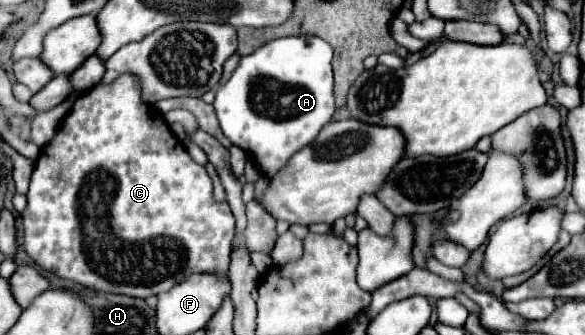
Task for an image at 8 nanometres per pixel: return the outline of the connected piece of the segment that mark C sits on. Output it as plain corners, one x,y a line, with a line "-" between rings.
123,74
109,86
95,86
87,94
79,96
73,104
71,112
61,122
55,138
41,150
41,156
37,160
35,172
31,176
31,186
27,192
27,208
21,214
23,220
23,236
25,236
25,252
45,270
51,270
63,278
69,278
73,282
79,282
87,288
99,290
99,292
115,292
125,294
133,298
149,298
155,294
161,294
169,288
173,288
175,282
181,282
183,278
197,274
197,272
227,272
229,268
229,254
231,254
231,242
235,234
235,218
231,214
231,208
227,202
217,202
213,198
213,186
211,178
205,170
205,166
197,164
189,152
185,152
185,146
173,136
169,124
163,120
161,114
153,112
143,100
141,100
141,88
137,82
137,76

